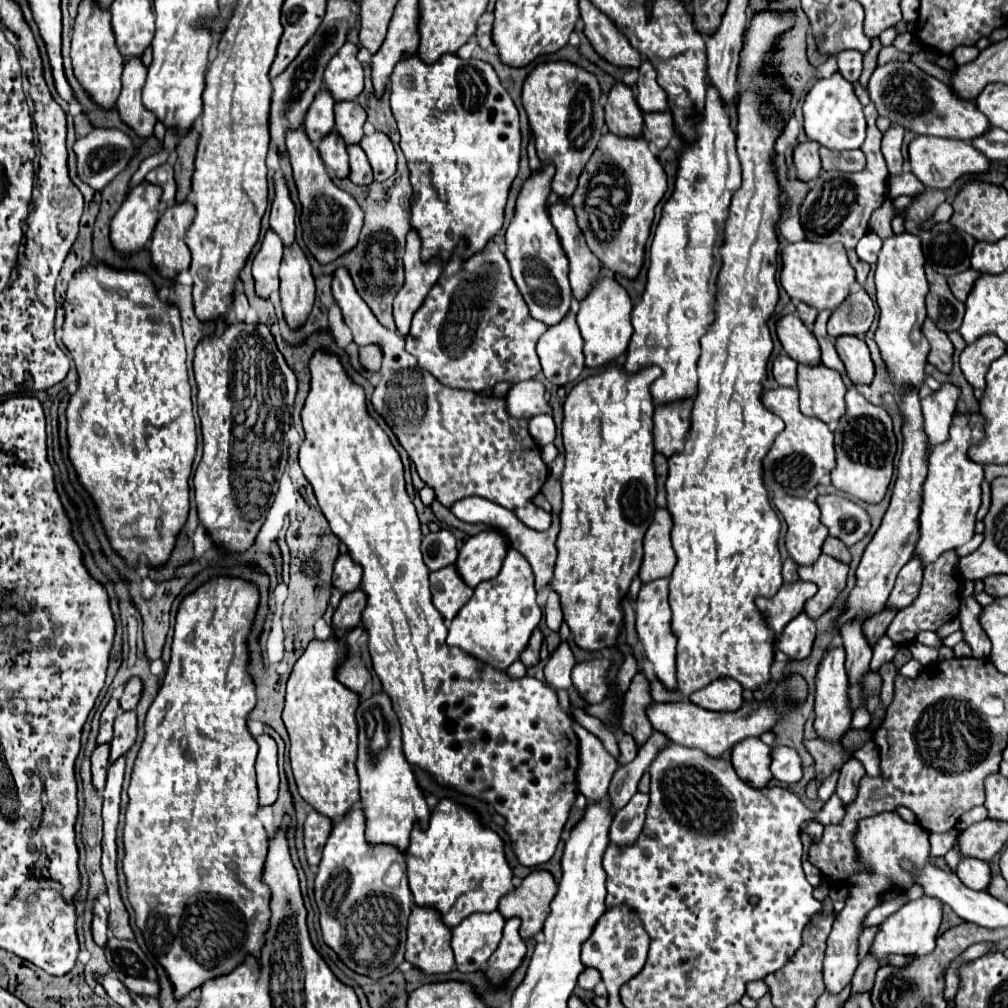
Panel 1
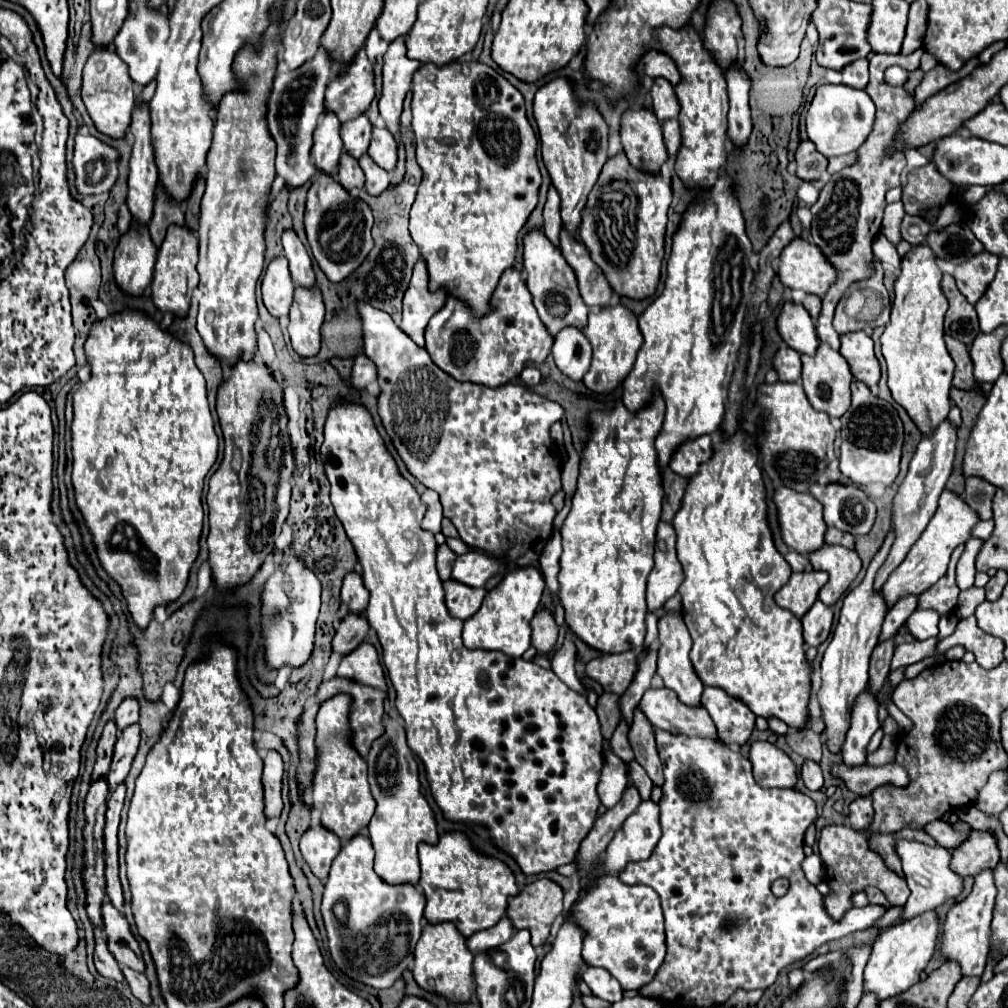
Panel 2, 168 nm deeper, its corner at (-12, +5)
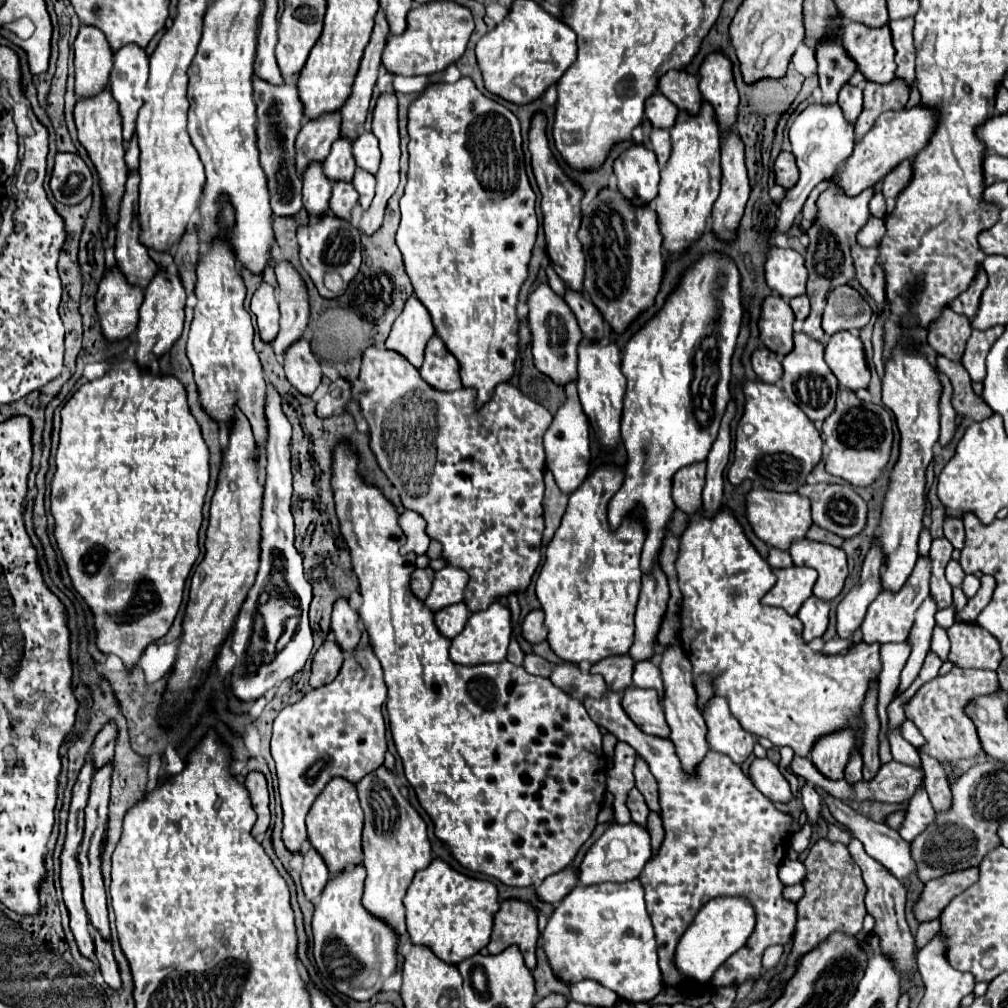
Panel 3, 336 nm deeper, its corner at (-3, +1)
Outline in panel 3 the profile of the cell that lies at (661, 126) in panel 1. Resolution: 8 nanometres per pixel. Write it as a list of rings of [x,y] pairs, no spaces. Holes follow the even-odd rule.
[[[653,129],[651,143],[653,143],[653,151],[657,155],[659,165],[665,167],[669,155],[671,155],[671,137],[669,137],[669,131],[667,129]]]

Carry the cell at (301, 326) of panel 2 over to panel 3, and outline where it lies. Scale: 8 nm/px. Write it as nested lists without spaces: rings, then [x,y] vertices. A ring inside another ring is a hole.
[[[303,339],[303,341],[297,341],[289,351],[287,351],[287,357],[285,357],[285,375],[287,375],[287,381],[301,393],[301,395],[307,395],[311,397],[321,379],[323,379],[323,371],[321,371],[321,365],[317,361],[317,357],[311,353],[311,347],[309,343]]]

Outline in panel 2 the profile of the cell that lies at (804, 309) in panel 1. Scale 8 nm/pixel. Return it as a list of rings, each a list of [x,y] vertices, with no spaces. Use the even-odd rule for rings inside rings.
[[[808,295],[808,297],[804,299],[804,303],[802,303],[802,305],[806,307],[806,311],[810,313],[812,321],[816,323],[816,319],[818,319],[818,315],[820,315],[820,307],[822,307],[822,299],[820,299],[820,297],[816,297],[816,295]]]

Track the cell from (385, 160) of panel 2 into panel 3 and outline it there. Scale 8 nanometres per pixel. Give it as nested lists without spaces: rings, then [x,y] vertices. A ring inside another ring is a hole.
[[[363,133],[355,143],[353,143],[353,157],[357,161],[357,167],[369,171],[369,173],[377,173],[379,169],[379,145],[375,141],[373,133]]]

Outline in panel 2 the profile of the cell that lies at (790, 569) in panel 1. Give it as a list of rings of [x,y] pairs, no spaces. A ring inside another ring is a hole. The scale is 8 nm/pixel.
[[[790,551],[790,553],[786,555],[786,561],[790,563],[792,571],[812,571],[812,565],[810,565],[808,557],[806,557],[806,555],[802,555],[802,553]]]

